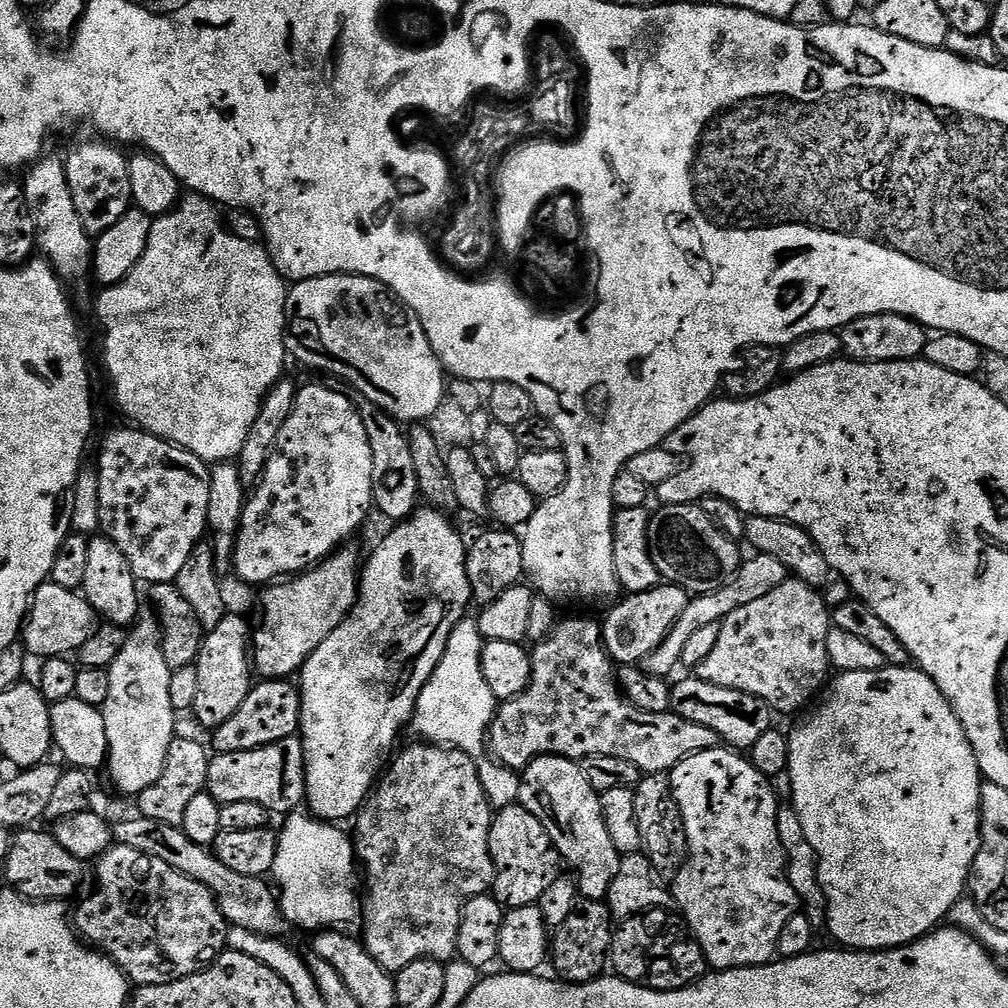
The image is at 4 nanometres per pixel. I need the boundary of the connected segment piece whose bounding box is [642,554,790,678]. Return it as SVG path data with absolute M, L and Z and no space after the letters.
M759 554L753 555L751 558L753 560L745 559L741 563L739 570L736 571L736 577L729 584L724 584L716 592L702 592L689 599L686 610L682 610L682 618L678 618L678 622L674 622L670 634L666 634L666 638L662 638L659 646L642 661L642 666L648 673L652 676L671 677L671 672L675 668L681 667L682 653L684 653L690 637L697 630L702 630L702 626L719 624L721 620L734 614L734 610L746 606L749 602L758 602L758 598L766 598L766 594L770 594L770 590L778 590L778 586L782 586L782 582L790 579L788 568L782 566L782 562L778 562L778 558Z

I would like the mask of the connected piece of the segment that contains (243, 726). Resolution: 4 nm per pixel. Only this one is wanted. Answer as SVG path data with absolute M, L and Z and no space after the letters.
M261 679L259 682L253 683L250 694L246 694L246 702L242 702L242 706L238 706L238 711L211 733L211 751L217 756L242 754L246 750L258 750L262 746L282 742L282 738L290 738L299 733L301 718L300 689L291 679Z

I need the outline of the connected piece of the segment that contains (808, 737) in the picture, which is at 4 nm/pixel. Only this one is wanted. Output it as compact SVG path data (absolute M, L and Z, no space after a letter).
M885 666L882 670L874 670L873 672L841 672L827 685L826 691L819 697L818 703L807 713L808 717L797 726L788 736L788 745L790 746L790 758L788 759L788 770L786 780L792 783L792 800L791 807L796 809L798 819L802 822L802 830L806 830L806 838L808 844L814 846L816 851L816 865L818 866L818 878L820 885L824 891L824 897L828 903L828 922L827 931L832 931L832 936L837 940L837 945L843 946L848 950L863 950L866 952L878 952L890 948L903 948L905 944L912 944L915 940L920 940L929 932L941 927L948 920L948 911L955 906L965 895L968 888L968 877L972 875L972 867L976 861L976 855L980 849L980 785L982 777L980 767L976 761L974 750L970 746L970 742L966 738L966 730L962 726L962 722L957 718L956 712L950 706L950 702L942 694L942 690L938 690L938 686L931 678L919 668L915 666Z

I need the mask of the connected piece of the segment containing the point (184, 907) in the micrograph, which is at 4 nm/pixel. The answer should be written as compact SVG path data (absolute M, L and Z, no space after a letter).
M121 844L106 849L100 855L100 859L95 861L94 868L96 868L96 889L88 897L85 895L79 901L81 904L77 906L76 912L74 908L74 927L91 947L109 956L124 971L124 975L128 977L133 985L169 984L175 980L192 976L196 972L203 972L205 968L210 967L226 951L230 925L225 920L222 910L218 910L218 902L214 898L214 894L210 894L210 890L206 890L206 886L202 886L202 882L194 882L194 878L174 870L174 866L166 866L166 862L161 862L159 858L150 858L138 850L130 850L130 846L122 846Z

